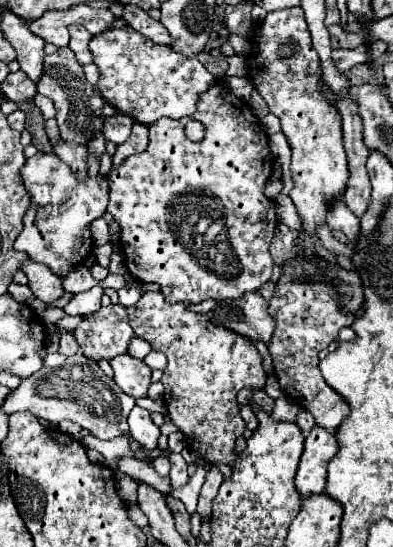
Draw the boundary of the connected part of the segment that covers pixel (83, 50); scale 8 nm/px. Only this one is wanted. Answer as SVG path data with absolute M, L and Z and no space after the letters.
M72 24L72 28L68 28L68 32L70 32L70 44L68 44L68 48L74 52L76 60L82 66L90 64L92 62L92 54L88 50L88 42L90 42L92 34L84 26L80 26L80 24Z

